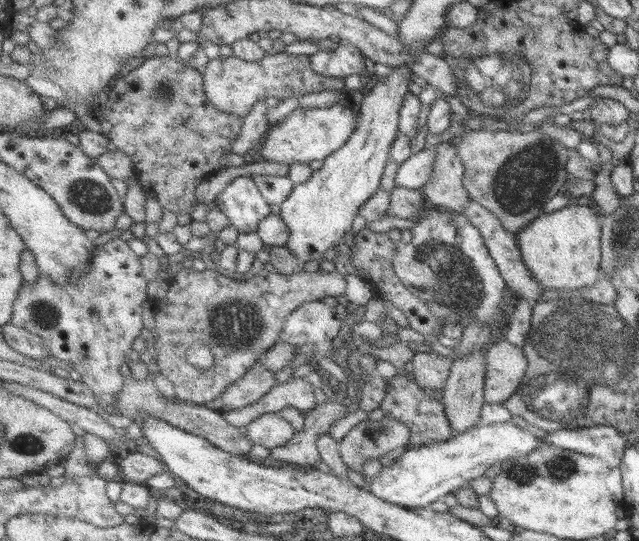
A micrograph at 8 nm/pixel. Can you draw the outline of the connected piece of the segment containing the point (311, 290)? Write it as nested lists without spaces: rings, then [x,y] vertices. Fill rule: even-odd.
[[[183,268],[175,278],[170,280],[167,296],[160,299],[154,337],[157,365],[160,372],[173,382],[177,397],[202,406],[218,406],[225,391],[240,381],[258,362],[264,360],[274,345],[282,341],[285,324],[296,309],[302,307],[304,303],[322,301],[324,297],[344,296],[348,293],[348,289],[347,277],[338,272],[282,274],[262,270],[252,279],[240,283],[214,269],[198,271],[194,268]],[[199,341],[211,347],[217,357],[216,363],[210,369],[197,368],[190,363],[186,355],[189,349]]]

